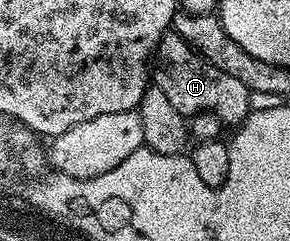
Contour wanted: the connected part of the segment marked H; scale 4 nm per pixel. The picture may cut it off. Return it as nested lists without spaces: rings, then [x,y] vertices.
[[[173,30],[166,31],[158,43],[152,60],[152,84],[164,90],[173,108],[180,110],[180,114],[187,118],[195,116],[197,112],[211,112],[222,120],[223,125],[237,126],[252,110],[252,93],[244,83],[217,69]]]

